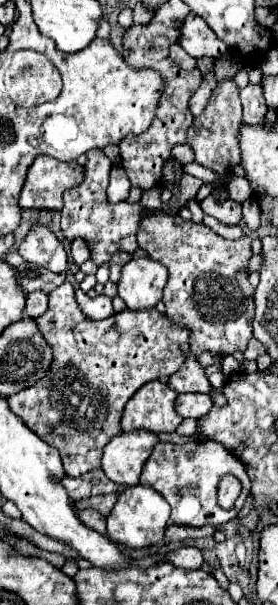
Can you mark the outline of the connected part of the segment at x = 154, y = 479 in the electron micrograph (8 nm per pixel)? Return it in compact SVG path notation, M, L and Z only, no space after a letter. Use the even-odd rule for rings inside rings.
M189 440L183 446L171 442L167 444L159 442L143 466L141 484L155 488L169 502L171 524L185 524L185 526L219 526L237 518L251 490L251 480L243 464L213 440ZM223 474L233 474L243 484L241 496L237 498L237 504L231 510L223 510L217 506L217 484Z

